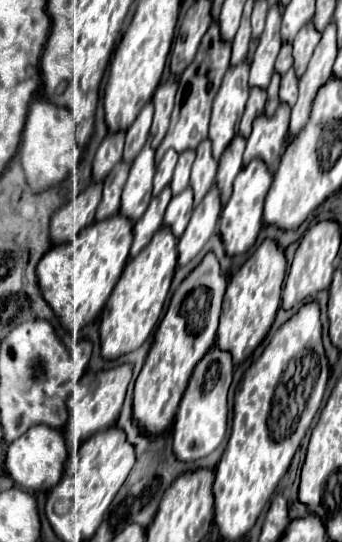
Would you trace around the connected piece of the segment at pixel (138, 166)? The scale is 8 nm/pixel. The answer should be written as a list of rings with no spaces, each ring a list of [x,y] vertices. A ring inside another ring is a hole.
[[[151,137],[147,139],[147,145],[141,149],[137,159],[131,165],[129,179],[123,189],[121,197],[121,213],[133,221],[137,221],[149,201],[151,201],[151,189],[153,189],[153,175],[155,175],[155,151],[151,147]]]

